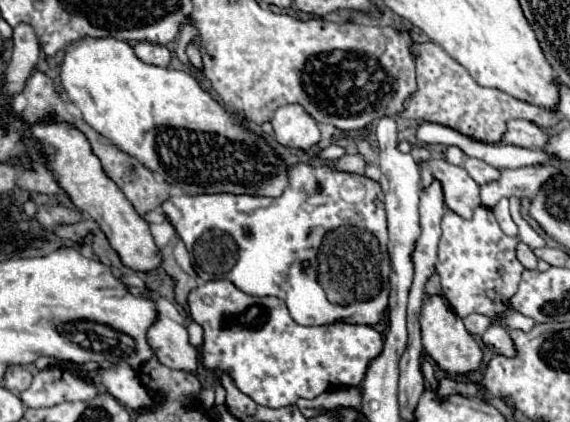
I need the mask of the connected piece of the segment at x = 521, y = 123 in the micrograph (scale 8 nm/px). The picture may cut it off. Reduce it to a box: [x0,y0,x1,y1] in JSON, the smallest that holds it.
[503,119,549,149]

